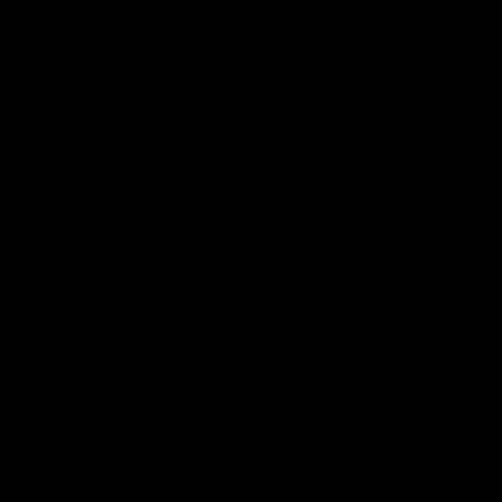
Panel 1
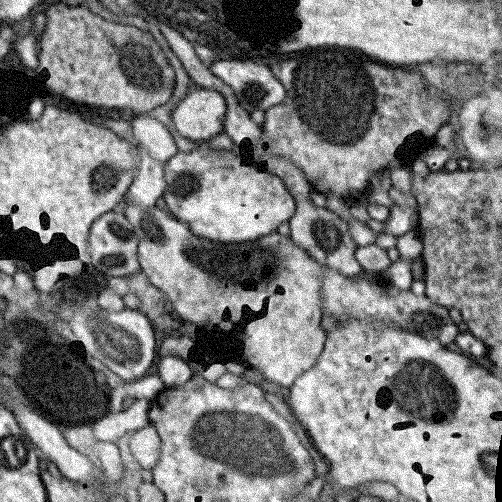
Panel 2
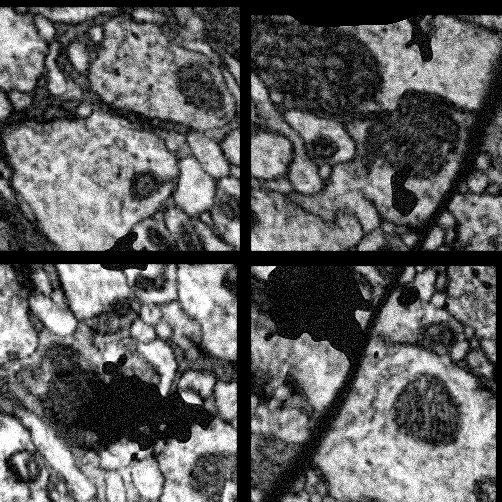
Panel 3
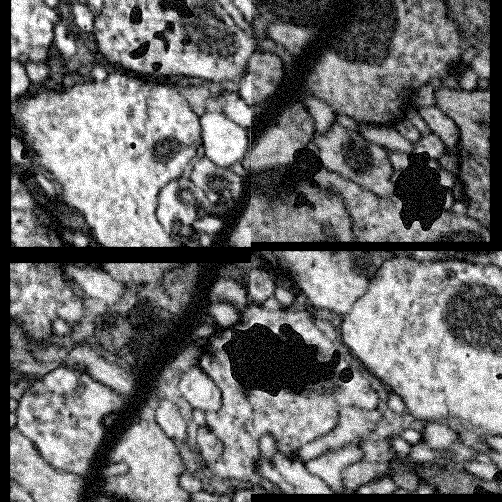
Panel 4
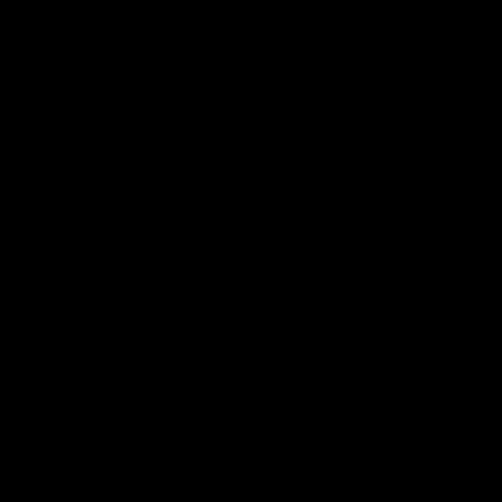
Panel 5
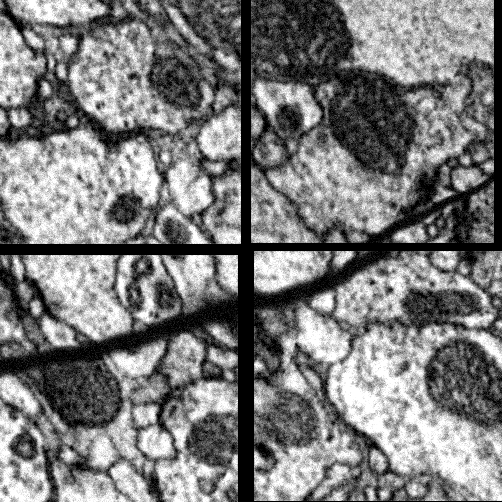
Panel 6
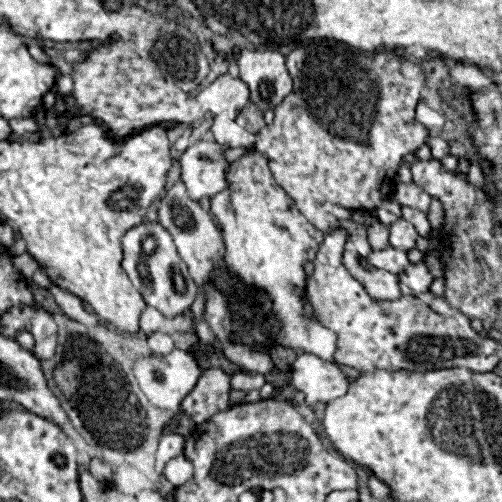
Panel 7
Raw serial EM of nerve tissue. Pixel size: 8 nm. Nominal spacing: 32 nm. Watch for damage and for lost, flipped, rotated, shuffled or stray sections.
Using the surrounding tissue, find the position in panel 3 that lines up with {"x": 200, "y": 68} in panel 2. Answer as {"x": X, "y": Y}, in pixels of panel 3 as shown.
{"x": 272, "y": 113}

